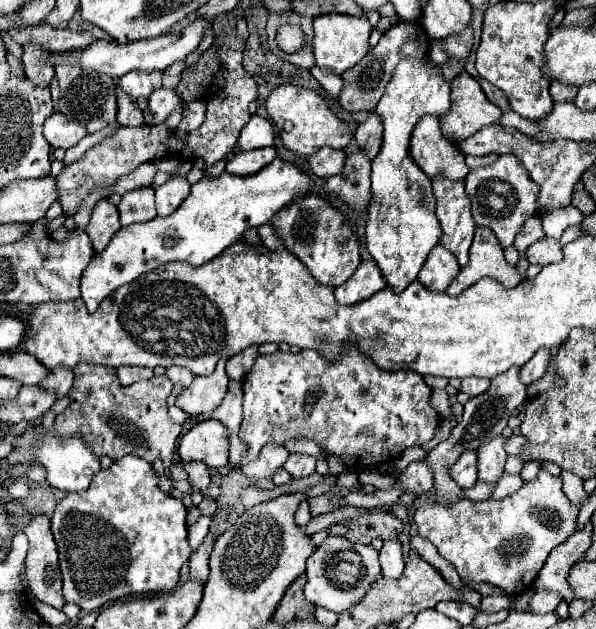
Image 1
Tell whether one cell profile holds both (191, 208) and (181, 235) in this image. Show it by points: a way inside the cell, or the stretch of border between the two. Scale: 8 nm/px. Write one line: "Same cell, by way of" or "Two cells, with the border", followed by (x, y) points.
Same cell, by way of (189, 222)

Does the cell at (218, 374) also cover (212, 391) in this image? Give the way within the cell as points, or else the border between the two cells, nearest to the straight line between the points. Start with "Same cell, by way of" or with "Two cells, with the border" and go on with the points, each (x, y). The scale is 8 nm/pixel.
Same cell, by way of (210, 383)

